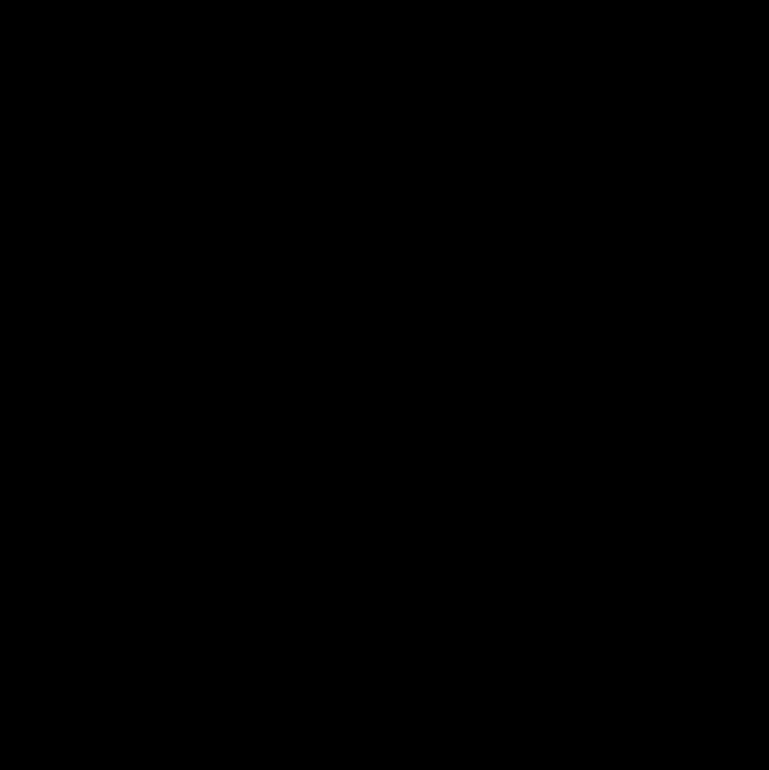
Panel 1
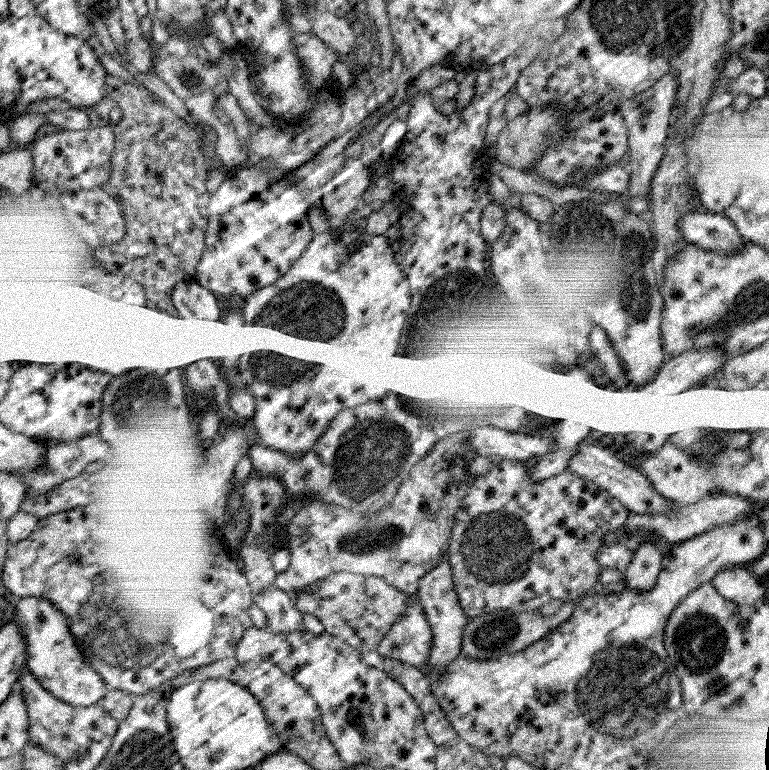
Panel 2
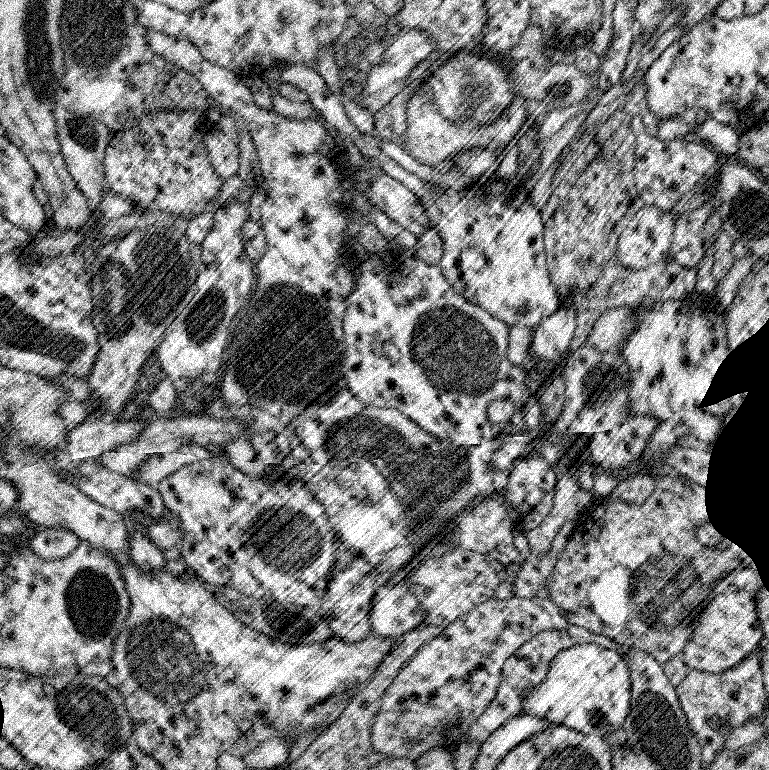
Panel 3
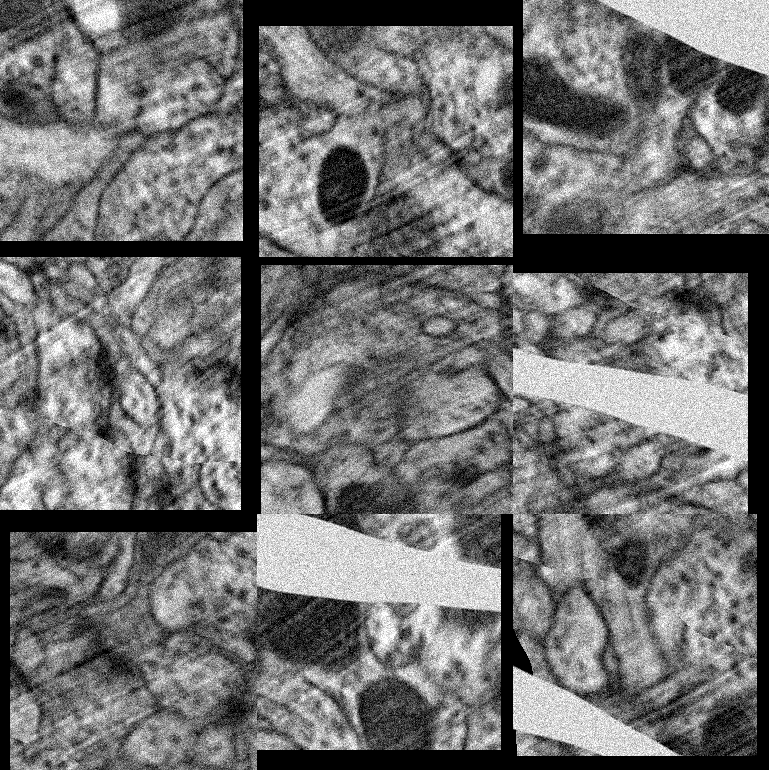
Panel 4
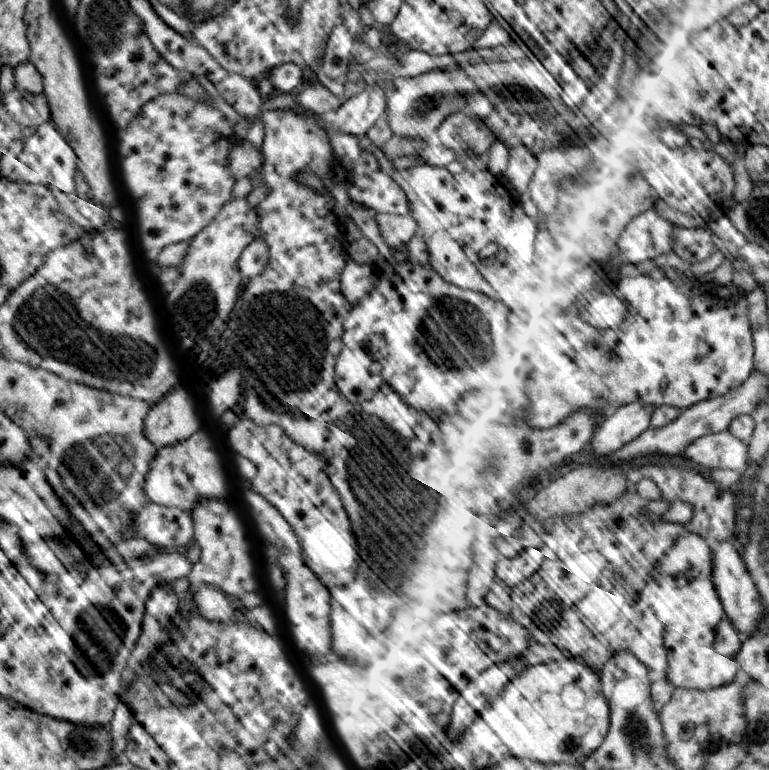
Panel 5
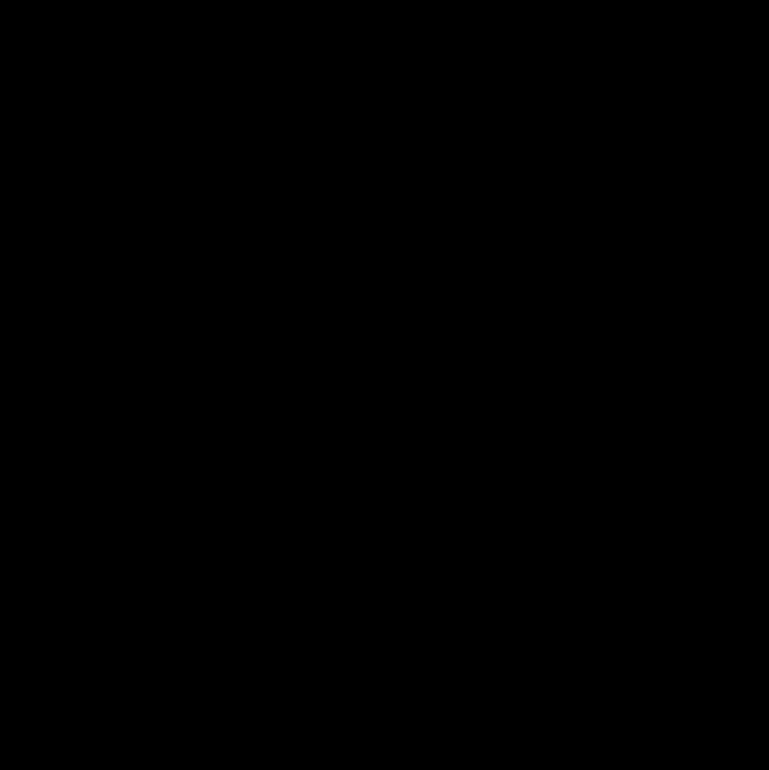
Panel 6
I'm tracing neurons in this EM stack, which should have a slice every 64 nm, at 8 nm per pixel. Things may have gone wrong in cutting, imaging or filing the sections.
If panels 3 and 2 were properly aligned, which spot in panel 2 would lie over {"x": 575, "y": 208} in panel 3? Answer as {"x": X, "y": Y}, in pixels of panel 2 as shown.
{"x": 174, "y": 189}

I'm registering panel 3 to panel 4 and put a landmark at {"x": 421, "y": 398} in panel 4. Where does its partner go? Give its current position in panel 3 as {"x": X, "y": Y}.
{"x": 694, "y": 621}

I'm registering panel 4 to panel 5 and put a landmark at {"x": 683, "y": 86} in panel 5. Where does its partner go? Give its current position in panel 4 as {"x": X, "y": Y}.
{"x": 183, "y": 601}

